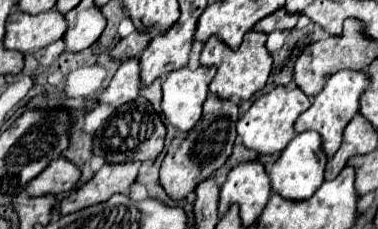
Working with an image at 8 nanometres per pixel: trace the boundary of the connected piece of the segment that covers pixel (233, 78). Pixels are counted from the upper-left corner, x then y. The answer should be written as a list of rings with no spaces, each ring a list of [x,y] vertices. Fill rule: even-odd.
[[[248,31],[244,35],[242,45],[236,51],[228,51],[224,43],[216,43],[216,39],[208,39],[200,55],[200,65],[218,69],[214,81],[210,83],[210,93],[216,95],[218,99],[240,99],[240,101],[252,99],[254,93],[258,93],[266,85],[272,69],[272,55],[266,51],[264,43],[266,43],[266,35],[256,31]]]

